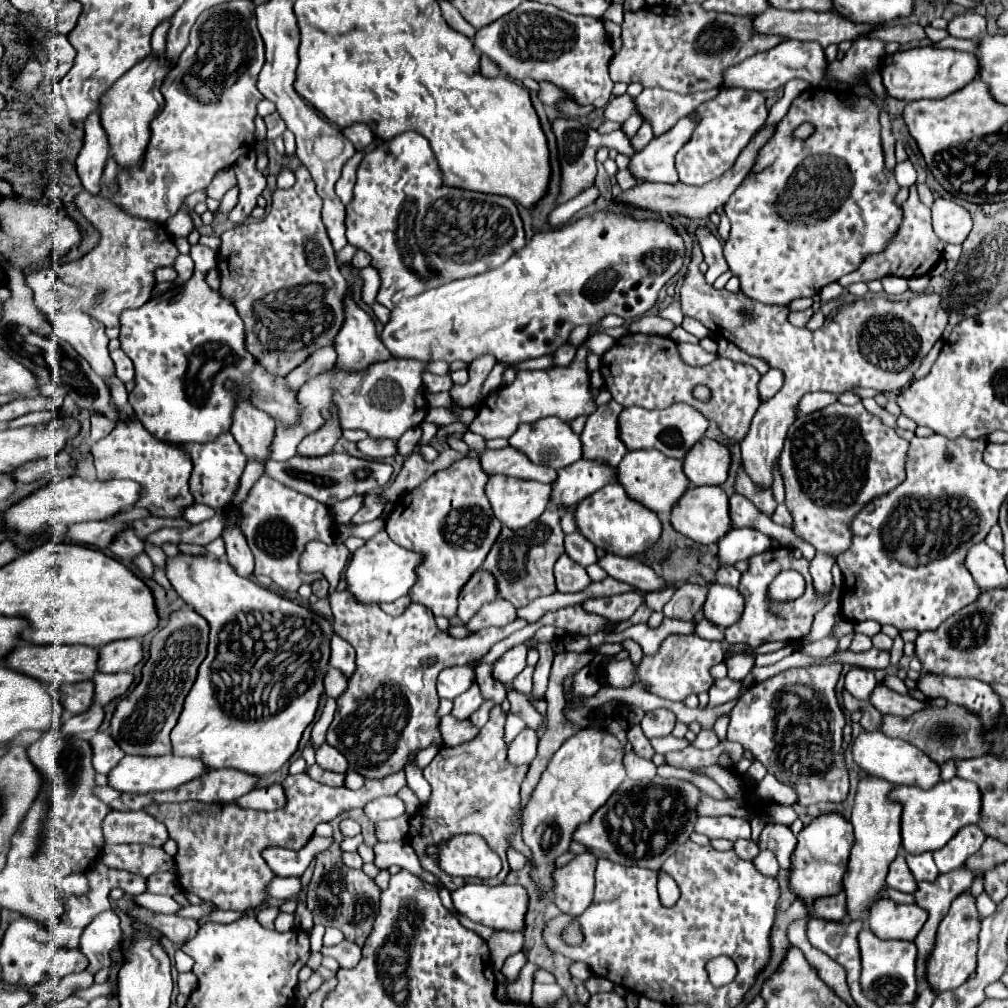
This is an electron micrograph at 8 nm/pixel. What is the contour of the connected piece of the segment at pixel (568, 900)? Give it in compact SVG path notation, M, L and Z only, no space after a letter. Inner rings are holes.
M582 853L576 855L568 865L556 869L556 885L552 889L552 895L562 913L576 917L590 907L594 895L596 861L598 859L592 853Z

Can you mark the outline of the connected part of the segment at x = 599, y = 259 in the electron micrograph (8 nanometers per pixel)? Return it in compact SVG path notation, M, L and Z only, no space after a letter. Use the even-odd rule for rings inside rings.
M596 211L592 215L586 215L574 223L566 223L558 229L552 231L542 231L536 233L516 255L512 255L512 259L498 269L486 271L484 275L474 275L472 279L458 279L440 287L434 287L432 291L424 291L424 295L416 295L412 299L404 299L400 301L392 313L390 313L390 321L382 331L382 343L388 347L388 351L400 359L420 359L420 361L464 361L466 365L470 365L474 359L478 359L480 355L494 355L498 363L520 363L526 359L534 359L534 357L542 357L542 355L552 355L560 345L566 343L568 335L572 333L574 327L580 325L594 325L598 319L606 317L606 315L618 315L624 321L634 321L636 317L642 317L644 313L648 313L658 299L658 291L682 269L682 265L686 263L688 253L686 253L686 245L684 239L678 235L678 231L660 219L644 219L644 221L636 221L634 217L626 215L626 213L616 213L616 211Z

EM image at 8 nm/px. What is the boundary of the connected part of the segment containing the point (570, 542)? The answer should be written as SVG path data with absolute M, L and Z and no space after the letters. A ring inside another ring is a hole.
M578 531L564 537L564 549L570 555L570 559L574 559L582 567L588 567L588 565L592 565L592 563L598 561L594 545L588 539L580 537Z

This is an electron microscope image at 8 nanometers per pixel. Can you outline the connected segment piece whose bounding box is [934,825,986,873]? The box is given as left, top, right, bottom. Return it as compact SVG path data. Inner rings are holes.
M970 825L958 831L958 835L948 841L948 847L942 847L940 851L934 851L934 861L938 865L940 873L948 873L952 869L964 867L966 859L978 851L978 847L986 841L984 831L980 831L978 825Z

